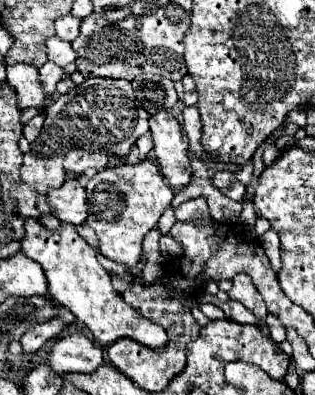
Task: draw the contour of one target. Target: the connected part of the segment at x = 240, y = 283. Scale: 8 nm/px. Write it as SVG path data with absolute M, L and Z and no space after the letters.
M238 273L232 279L232 289L228 291L228 297L232 301L242 303L244 307L248 307L258 319L266 319L268 311L266 311L266 303L262 299L262 295L252 287L252 281L246 273Z

